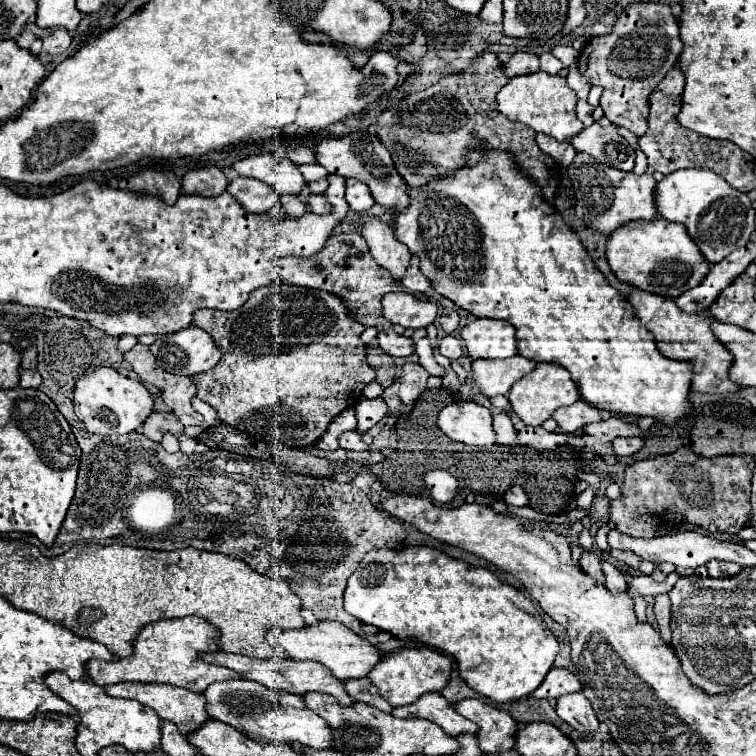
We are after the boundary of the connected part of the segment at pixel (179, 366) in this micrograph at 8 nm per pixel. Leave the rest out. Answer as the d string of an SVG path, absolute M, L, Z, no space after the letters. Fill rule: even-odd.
M197 326L161 336L149 348L157 364L165 372L177 376L191 378L213 368L221 360L221 352L213 338Z

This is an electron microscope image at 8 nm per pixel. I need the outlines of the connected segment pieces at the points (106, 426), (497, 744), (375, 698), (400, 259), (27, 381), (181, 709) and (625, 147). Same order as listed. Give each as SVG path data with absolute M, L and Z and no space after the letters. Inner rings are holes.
M95 368L81 376L73 390L73 404L75 414L83 422L85 430L103 436L129 434L133 430L139 430L147 416L153 412L153 398L149 390L139 380L121 376L113 368Z
M461 700L455 704L455 708L461 716L479 726L477 738L485 754L513 750L519 726L513 716L509 716L509 712L485 704L483 700Z
M359 678L359 680L345 680L345 688L347 692L357 700L357 702L365 702L369 706L379 708L381 712L389 712L393 710L393 706L389 702L385 702L385 698L381 698L379 690L369 682L369 678Z
M363 216L359 218L361 222L361 234L369 246L369 252L373 256L373 260L389 270L397 280L403 278L411 252L407 250L405 244L401 244L395 236L393 236L393 228L387 220L379 218L379 216Z
M21 370L21 380L19 380L21 388L39 388L39 384L41 376L37 370Z
M121 682L121 684L111 684L111 686L105 686L105 692L109 696L115 696L115 698L133 698L149 708L153 708L163 720L169 720L173 722L185 736L191 732L191 730L197 730L199 726L203 726L207 720L209 720L209 714L205 710L205 696L203 694L197 694L197 692L189 692L185 688L175 688L175 686L169 686L169 684L137 684L137 682Z
M595 122L593 126L585 128L577 136L573 136L571 144L575 146L577 152L587 152L597 162L605 162L605 164L609 164L613 168L619 168L619 170L625 170L625 172L633 170L635 150L611 126L603 128Z

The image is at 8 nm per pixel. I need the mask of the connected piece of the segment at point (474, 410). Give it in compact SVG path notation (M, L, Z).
M461 396L457 402L445 406L437 420L443 434L455 442L463 442L475 448L497 444L493 432L493 416L487 408L467 402Z

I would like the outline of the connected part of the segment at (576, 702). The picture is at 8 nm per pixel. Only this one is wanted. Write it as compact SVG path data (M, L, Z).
M583 692L557 698L555 712L563 722L567 722L571 728L579 732L595 732L599 728L595 710L591 708L591 702L585 698Z

